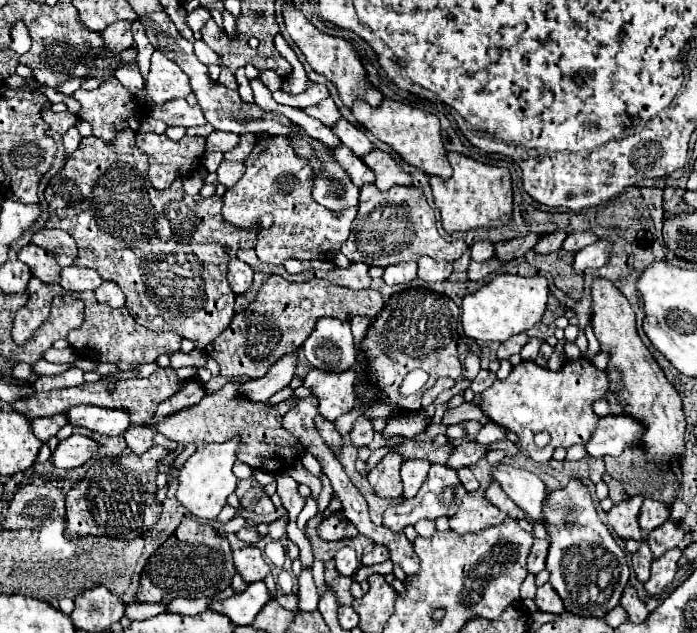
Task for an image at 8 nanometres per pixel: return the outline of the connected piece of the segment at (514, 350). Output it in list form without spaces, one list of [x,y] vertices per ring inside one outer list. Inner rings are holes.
[[[517,334],[517,336],[511,336],[509,340],[505,340],[499,348],[497,348],[497,358],[503,360],[503,358],[509,358],[511,354],[519,354],[519,350],[523,348],[523,344],[527,342],[527,334]]]

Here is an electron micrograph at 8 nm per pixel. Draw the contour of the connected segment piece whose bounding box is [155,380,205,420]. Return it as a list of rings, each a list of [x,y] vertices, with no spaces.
[[[187,380],[179,392],[175,392],[169,400],[163,400],[157,406],[155,416],[157,416],[157,420],[161,420],[161,416],[171,416],[173,412],[179,412],[181,408],[189,408],[189,406],[197,404],[203,396],[205,396],[203,384],[197,380]]]

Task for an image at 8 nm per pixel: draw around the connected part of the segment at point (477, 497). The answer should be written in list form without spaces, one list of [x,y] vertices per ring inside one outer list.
[[[483,490],[467,492],[463,496],[461,508],[449,518],[449,526],[457,534],[469,534],[469,532],[481,532],[493,524],[501,524],[507,520],[509,514],[495,508],[491,502],[485,500]]]

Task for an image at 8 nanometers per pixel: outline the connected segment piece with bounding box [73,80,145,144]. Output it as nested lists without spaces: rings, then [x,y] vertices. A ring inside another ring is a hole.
[[[107,80],[97,90],[83,90],[83,88],[79,88],[77,92],[73,92],[73,98],[81,104],[79,118],[87,120],[91,124],[91,128],[93,128],[93,136],[105,140],[105,144],[113,142],[115,136],[121,130],[135,126],[137,124],[137,116],[143,115],[145,110],[144,105],[137,100],[137,96],[127,92],[119,80]]]

